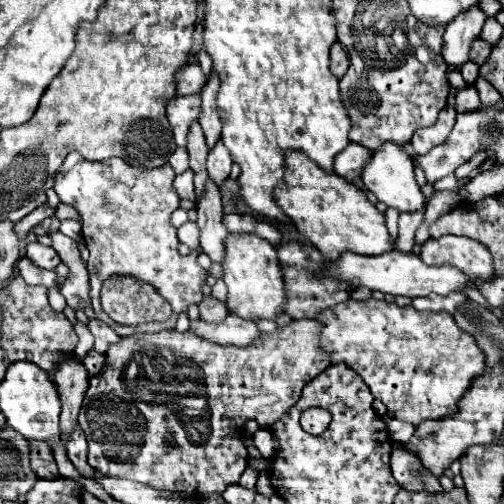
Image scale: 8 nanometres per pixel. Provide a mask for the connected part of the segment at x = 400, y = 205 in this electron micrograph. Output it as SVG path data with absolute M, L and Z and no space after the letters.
M388 141L372 151L370 161L362 169L362 181L364 181L364 187L378 197L378 201L386 203L388 207L396 207L398 211L416 211L426 201L414 179L412 157L400 145L396 145L392 141Z

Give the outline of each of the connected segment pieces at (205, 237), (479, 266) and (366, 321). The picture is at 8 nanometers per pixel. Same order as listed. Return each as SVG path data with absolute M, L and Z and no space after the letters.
M206 181L204 191L198 201L198 227L200 227L200 247L216 263L224 257L224 237L228 235L222 223L222 197L214 181Z
M460 235L428 239L422 245L420 259L426 265L452 265L470 279L490 281L494 273L490 251L484 245L478 245L478 241Z
M348 299L342 305L322 309L316 315L316 321L322 323L320 347L330 355L332 363L344 361L354 369L370 387L372 395L380 399L396 419L408 423L422 423L426 419L438 419L446 413L454 413L460 397L470 389L472 377L486 367L486 355L478 347L476 339L462 331L450 313L440 311L416 311L414 307L398 307L390 301L366 299L354 301Z

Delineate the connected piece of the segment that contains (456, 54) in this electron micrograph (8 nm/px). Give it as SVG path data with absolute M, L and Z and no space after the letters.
M474 5L468 11L460 13L450 25L446 25L442 55L450 65L462 65L468 61L470 41L480 35L484 21L486 15L480 11L480 7Z

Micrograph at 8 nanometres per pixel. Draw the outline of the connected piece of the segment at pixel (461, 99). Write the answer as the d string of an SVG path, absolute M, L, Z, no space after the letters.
M474 87L456 91L456 105L454 105L454 109L456 109L456 113L470 113L470 111L482 109L478 91Z

